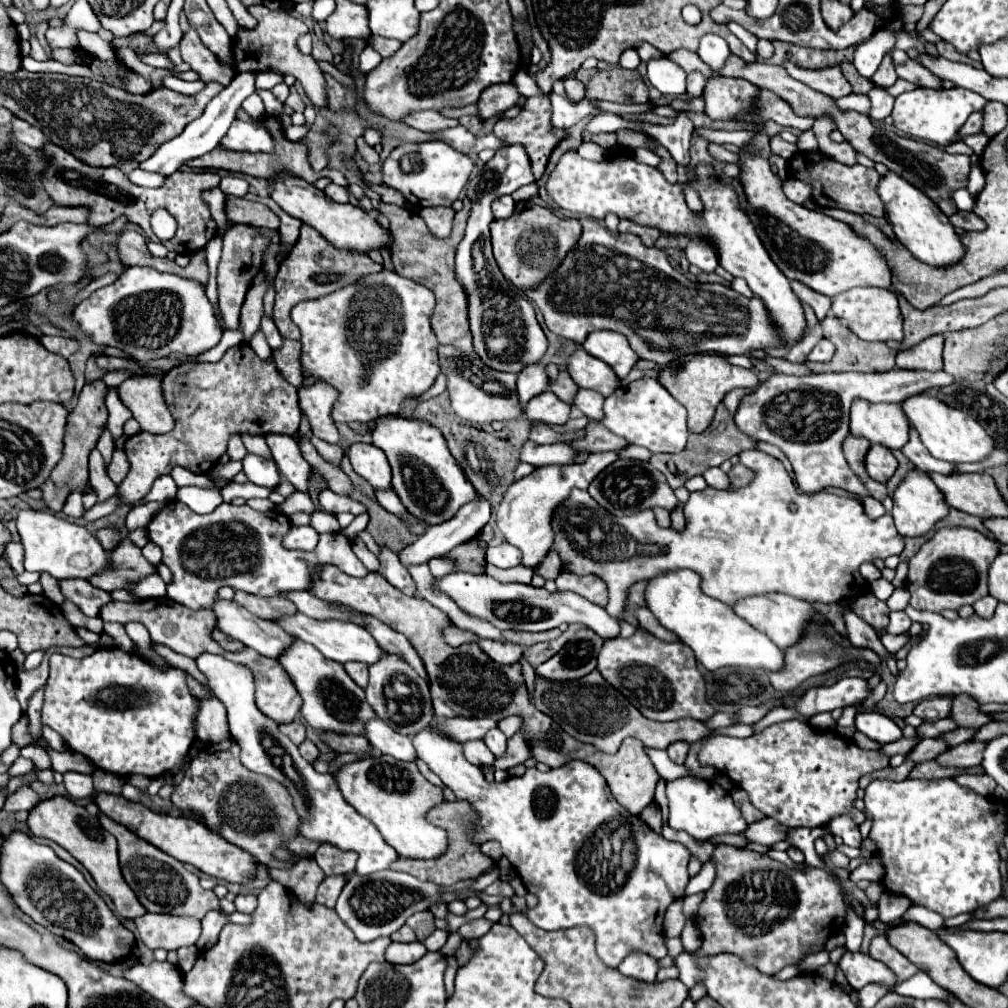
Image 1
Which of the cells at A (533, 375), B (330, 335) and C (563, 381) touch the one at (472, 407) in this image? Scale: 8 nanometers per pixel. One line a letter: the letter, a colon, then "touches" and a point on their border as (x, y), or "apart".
A: touches (517, 391)
B: touches (437, 358)
C: apart

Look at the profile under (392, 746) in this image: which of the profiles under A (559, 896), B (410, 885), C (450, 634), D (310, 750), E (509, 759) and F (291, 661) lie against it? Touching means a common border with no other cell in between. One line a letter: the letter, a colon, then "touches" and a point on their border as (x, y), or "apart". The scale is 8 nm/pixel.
A: touches (414, 748)
B: apart
C: apart
D: apart
E: apart
F: touches (366, 722)

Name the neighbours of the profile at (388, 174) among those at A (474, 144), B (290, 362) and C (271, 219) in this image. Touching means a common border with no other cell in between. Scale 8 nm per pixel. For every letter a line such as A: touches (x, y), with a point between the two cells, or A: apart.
A: touches (451, 146)
B: apart
C: apart

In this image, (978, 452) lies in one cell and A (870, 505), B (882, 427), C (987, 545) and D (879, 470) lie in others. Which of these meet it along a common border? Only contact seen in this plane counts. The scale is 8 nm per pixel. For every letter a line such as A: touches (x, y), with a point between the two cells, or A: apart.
A: apart
B: touches (904, 416)
C: apart
D: apart

